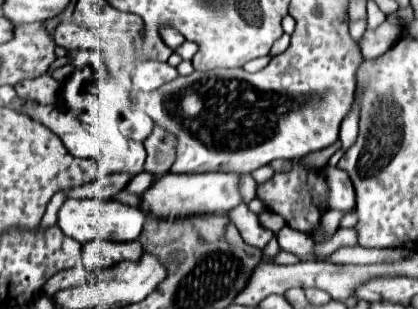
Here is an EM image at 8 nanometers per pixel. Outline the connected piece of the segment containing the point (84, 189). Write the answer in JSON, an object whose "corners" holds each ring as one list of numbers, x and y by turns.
{"corners":[[118,172,118,174,106,174,106,176,100,176,84,186,78,186,78,188,72,188,68,190,68,196,70,198,114,198,120,190,126,188,126,184,130,182,130,174,124,174,124,172]]}

